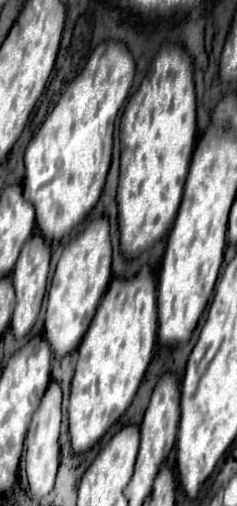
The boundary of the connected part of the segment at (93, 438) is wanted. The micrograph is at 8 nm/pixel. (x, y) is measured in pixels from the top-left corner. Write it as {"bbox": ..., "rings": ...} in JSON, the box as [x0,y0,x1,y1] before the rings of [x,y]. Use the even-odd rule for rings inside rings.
{"bbox":[69,267,157,453],"rings":[[[143,267],[137,277],[133,279],[113,279],[93,323],[77,349],[77,367],[71,383],[71,397],[69,397],[69,439],[75,453],[89,451],[107,431],[111,425],[119,421],[119,417],[129,409],[133,397],[141,385],[145,369],[153,357],[153,347],[157,339],[157,287],[151,271]]]}

